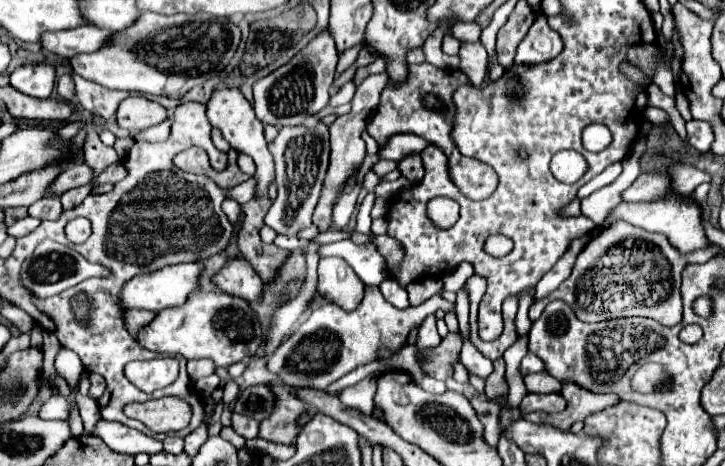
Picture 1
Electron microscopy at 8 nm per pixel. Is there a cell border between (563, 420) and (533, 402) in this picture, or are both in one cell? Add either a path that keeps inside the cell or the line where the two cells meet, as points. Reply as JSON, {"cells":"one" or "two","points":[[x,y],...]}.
{"cells":"two","points":[[525,418],[528,414],[531,414],[532,412],[550,414],[560,412]]}

